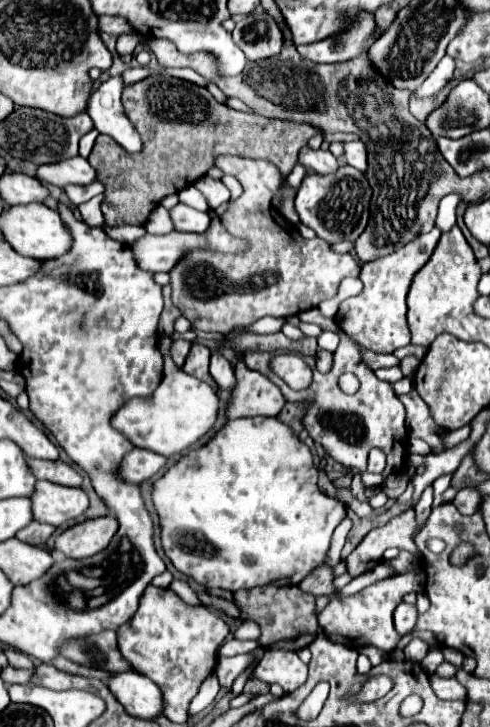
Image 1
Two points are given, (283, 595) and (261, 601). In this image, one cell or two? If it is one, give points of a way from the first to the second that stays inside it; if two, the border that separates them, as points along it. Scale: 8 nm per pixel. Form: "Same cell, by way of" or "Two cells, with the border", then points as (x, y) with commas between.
Same cell, by way of (272, 601)

